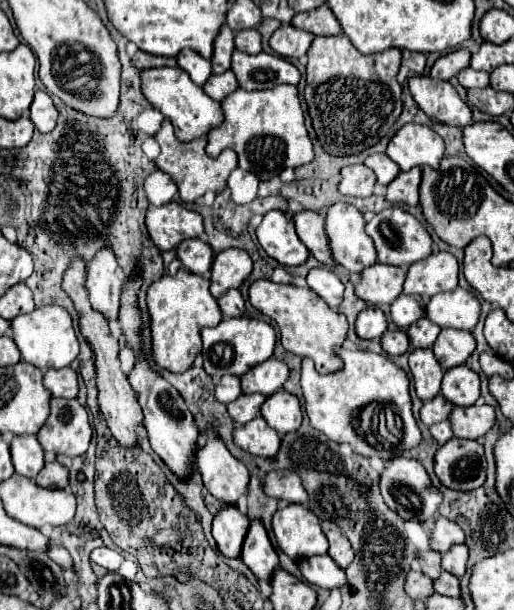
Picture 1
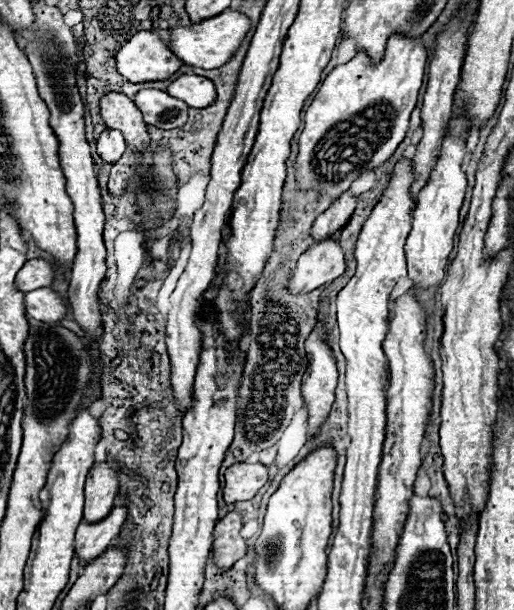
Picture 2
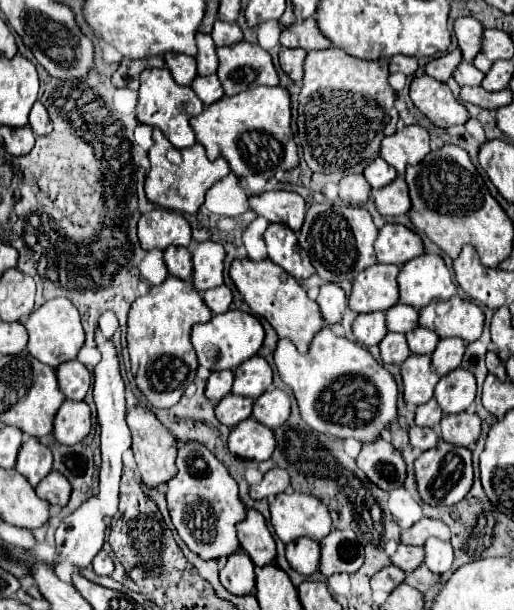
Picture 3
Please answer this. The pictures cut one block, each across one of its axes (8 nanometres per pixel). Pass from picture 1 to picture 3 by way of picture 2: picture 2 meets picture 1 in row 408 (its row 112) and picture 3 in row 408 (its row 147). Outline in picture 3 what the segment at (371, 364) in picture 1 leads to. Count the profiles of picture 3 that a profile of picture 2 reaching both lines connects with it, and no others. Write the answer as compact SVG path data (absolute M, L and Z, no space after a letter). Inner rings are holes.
M328 328L314 336L308 354L300 354L290 340L280 340L274 362L280 378L296 396L302 420L326 436L342 440L354 438L362 444L370 444L398 418L398 386L394 376L380 366L366 348L356 346L356 342L348 338L334 336Z

